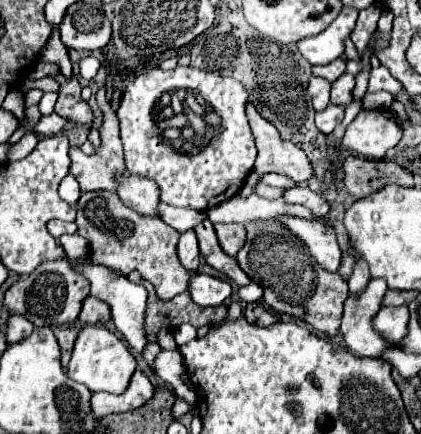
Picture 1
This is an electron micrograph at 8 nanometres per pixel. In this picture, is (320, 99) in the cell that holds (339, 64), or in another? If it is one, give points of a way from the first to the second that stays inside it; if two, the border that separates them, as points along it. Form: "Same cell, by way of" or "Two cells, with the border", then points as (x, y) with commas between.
Two cells, with the border (312, 75), (323, 77), (323, 79), (327, 79), (327, 81), (330, 81), (332, 84)

